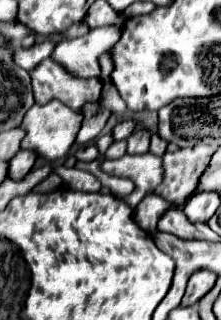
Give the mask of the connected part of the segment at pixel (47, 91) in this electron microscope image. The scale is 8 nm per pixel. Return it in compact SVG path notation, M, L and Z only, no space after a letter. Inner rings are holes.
M51 59L41 61L41 65L31 71L31 87L35 103L43 105L51 99L59 99L73 111L79 111L87 101L99 101L101 95L99 79L71 77L61 65L53 63Z

